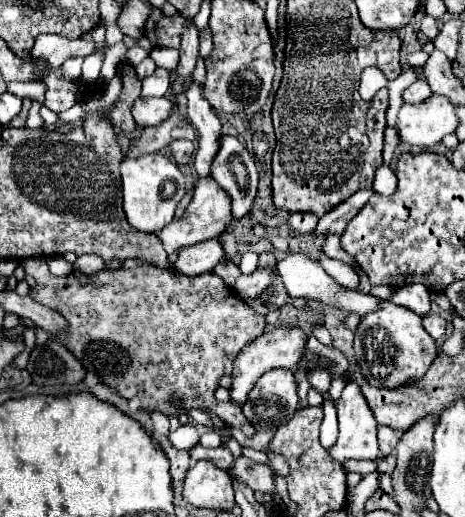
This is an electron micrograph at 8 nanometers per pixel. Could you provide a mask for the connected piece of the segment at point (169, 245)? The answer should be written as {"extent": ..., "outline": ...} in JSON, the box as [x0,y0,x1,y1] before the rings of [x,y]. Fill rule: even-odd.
{"extent":[156,181,232,253],"outline":[[[198,181],[194,187],[194,197],[190,201],[190,205],[186,207],[184,215],[180,219],[174,219],[172,223],[168,223],[166,227],[162,227],[160,231],[156,231],[156,237],[162,241],[164,251],[176,253],[182,247],[190,247],[196,245],[200,241],[208,241],[214,239],[216,233],[220,233],[220,229],[228,229],[228,225],[232,223],[232,213],[228,209],[228,195],[220,189],[220,185],[216,185],[216,181]]]}

